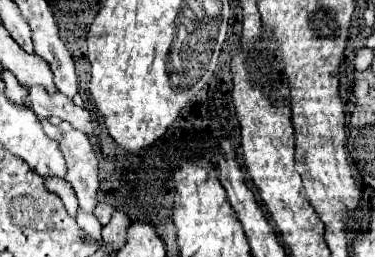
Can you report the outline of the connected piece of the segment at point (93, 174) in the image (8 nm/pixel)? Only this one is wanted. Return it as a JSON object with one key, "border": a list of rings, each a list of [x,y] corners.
{"border":[[[41,119],[43,131],[61,143],[63,155],[67,161],[67,175],[69,181],[79,197],[79,207],[85,213],[93,213],[97,207],[97,193],[99,193],[99,161],[93,151],[93,145],[87,135],[72,129],[63,133],[59,127],[51,125],[49,119]]]}

